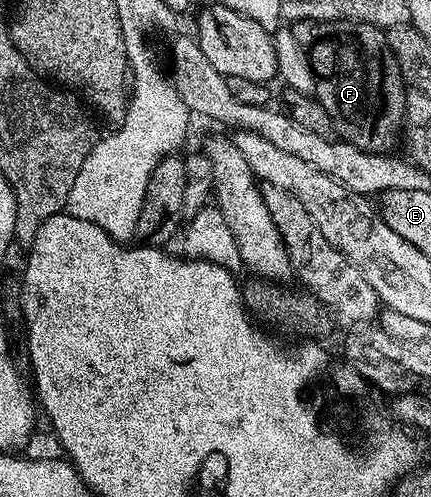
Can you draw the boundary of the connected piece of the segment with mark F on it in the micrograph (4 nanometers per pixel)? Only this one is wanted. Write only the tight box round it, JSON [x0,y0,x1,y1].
[290,20,408,152]

